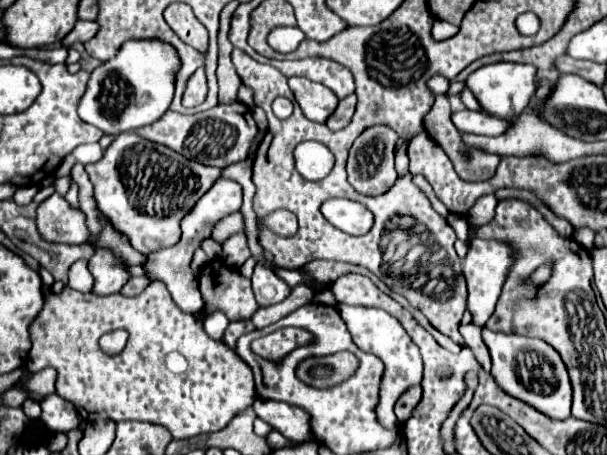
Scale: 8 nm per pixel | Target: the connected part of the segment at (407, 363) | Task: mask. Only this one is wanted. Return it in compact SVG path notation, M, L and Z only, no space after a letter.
M340 306L340 316L344 318L348 332L352 334L352 340L360 350L378 356L384 362L384 374L382 374L382 386L380 386L380 402L376 408L378 422L388 430L398 430L400 422L394 414L394 404L402 396L404 390L416 386L422 382L422 370L424 364L420 360L420 350L410 340L410 336L404 332L402 324L390 316L384 310L378 308L362 308L362 306Z

